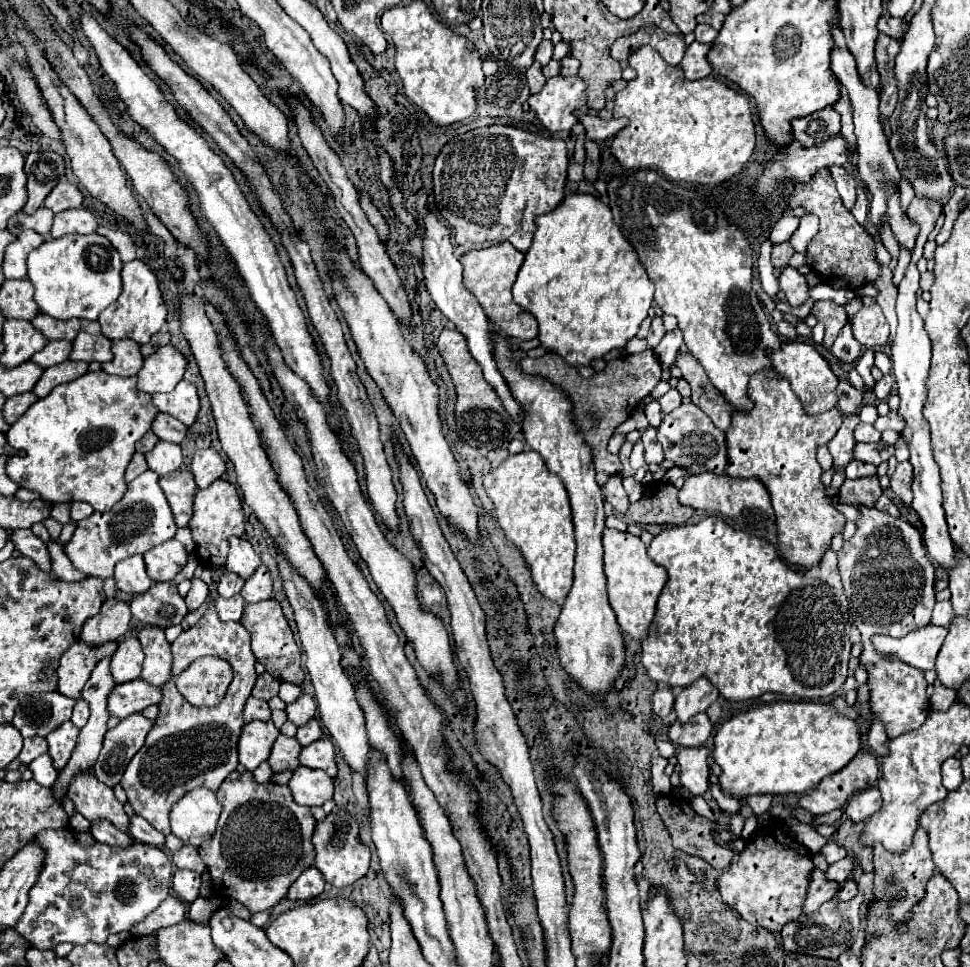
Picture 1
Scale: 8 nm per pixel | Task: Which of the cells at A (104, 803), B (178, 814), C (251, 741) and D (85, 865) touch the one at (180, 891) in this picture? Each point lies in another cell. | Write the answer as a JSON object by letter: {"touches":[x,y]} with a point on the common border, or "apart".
{"A":"apart","B":"apart","C":"apart","D":{"touches":[170,880]}}

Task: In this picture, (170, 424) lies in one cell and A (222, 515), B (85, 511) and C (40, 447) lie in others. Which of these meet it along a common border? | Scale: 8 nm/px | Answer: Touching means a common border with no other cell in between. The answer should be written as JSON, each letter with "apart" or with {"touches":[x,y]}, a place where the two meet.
{"A":"apart","B":"apart","C":{"touches":[153,420]}}

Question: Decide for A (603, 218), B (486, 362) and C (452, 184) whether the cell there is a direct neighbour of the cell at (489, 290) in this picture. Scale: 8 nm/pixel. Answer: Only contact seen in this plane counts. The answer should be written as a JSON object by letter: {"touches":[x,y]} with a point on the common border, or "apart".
{"A":{"touches":[519,304]},"B":{"touches":[474,296]},"C":{"touches":[498,244]}}

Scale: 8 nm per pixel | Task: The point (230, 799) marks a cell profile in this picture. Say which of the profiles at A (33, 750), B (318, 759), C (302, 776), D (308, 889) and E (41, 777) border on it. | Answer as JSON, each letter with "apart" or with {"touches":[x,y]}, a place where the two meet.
{"A":"apart","B":"apart","C":{"touches":[295,800]},"D":{"touches":[295,880]},"E":"apart"}

